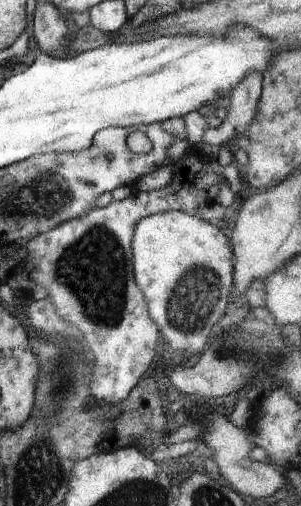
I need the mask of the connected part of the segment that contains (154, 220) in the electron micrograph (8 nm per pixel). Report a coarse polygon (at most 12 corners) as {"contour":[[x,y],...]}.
{"contour":[[138,220],[134,282],[162,341],[202,354],[234,284],[228,237]]}

